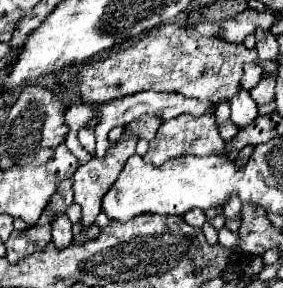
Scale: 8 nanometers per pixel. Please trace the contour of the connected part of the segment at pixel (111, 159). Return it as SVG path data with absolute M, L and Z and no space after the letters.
M123 133L123 137L119 141L113 141L109 145L105 157L95 157L95 159L91 159L89 163L81 165L75 171L75 175L73 175L73 193L75 193L75 203L79 203L81 209L83 209L83 221L81 221L83 227L89 227L95 221L95 217L101 213L101 199L107 193L107 187L111 187L111 183L115 183L115 179L119 177L119 173L123 169L123 163L135 153L137 141L139 141L137 135Z

